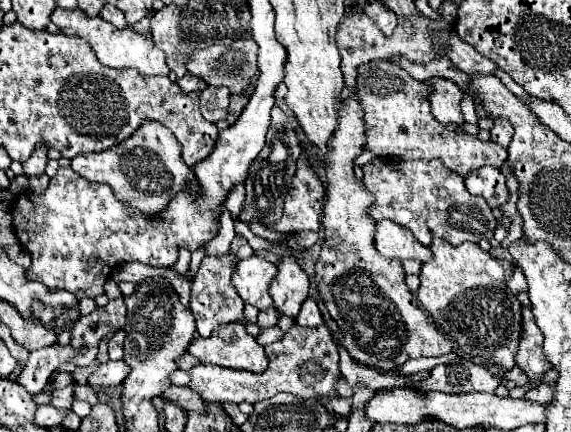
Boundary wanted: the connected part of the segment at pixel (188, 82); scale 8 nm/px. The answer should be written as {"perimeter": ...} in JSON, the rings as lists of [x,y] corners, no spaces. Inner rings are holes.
{"perimeter":[[[185,74],[183,78],[179,78],[179,80],[177,80],[177,84],[179,84],[179,86],[181,86],[181,90],[185,90],[187,94],[205,90],[205,82],[203,82],[201,78],[195,78],[193,74]]]}

